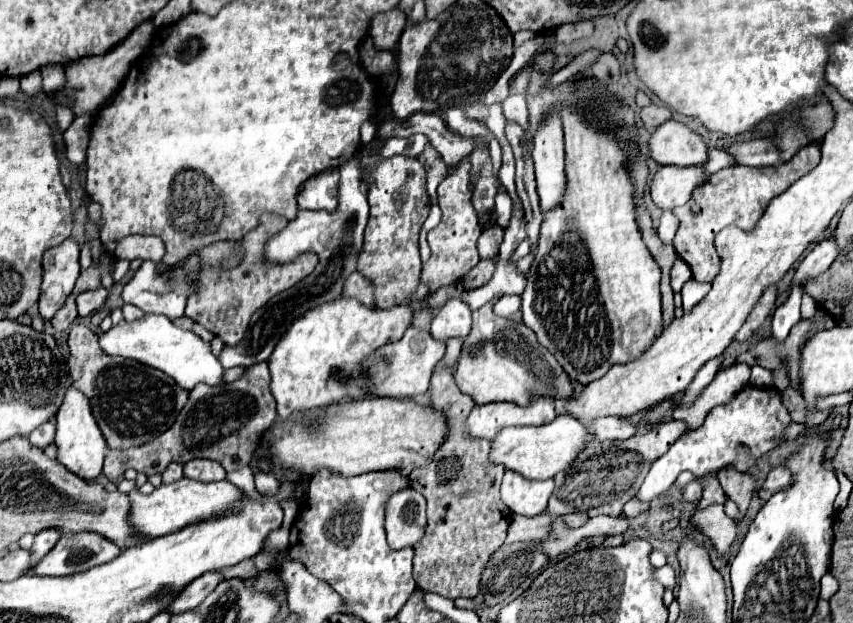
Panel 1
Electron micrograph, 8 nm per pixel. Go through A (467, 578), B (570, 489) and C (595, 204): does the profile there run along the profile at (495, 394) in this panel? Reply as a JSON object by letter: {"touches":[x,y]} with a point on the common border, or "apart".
{"A":{"touches":[460,389]},"B":"apart","C":{"touches":[538,341]}}

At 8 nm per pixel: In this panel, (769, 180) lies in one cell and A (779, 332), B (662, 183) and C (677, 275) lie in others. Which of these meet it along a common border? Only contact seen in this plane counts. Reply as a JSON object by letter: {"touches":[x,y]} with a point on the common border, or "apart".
{"A":"apart","B":{"touches":[691,194]},"C":{"touches":[687,264]}}

